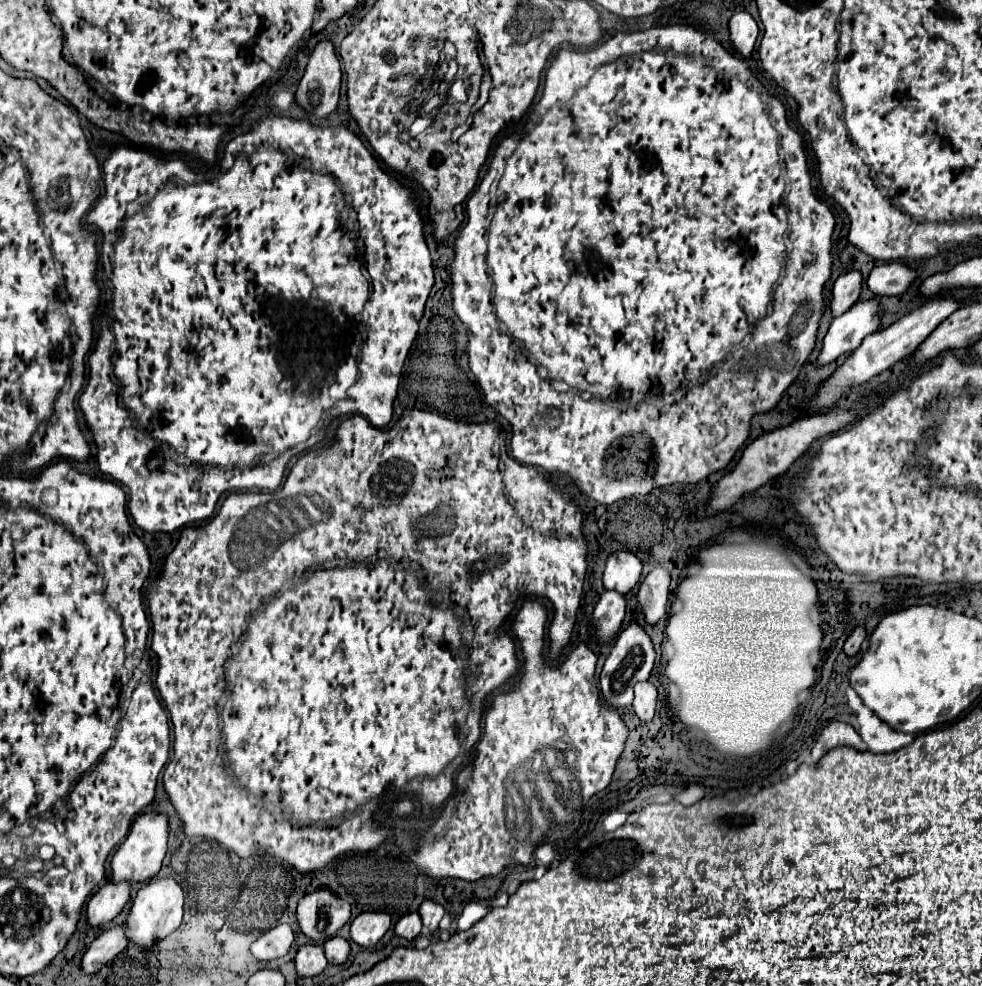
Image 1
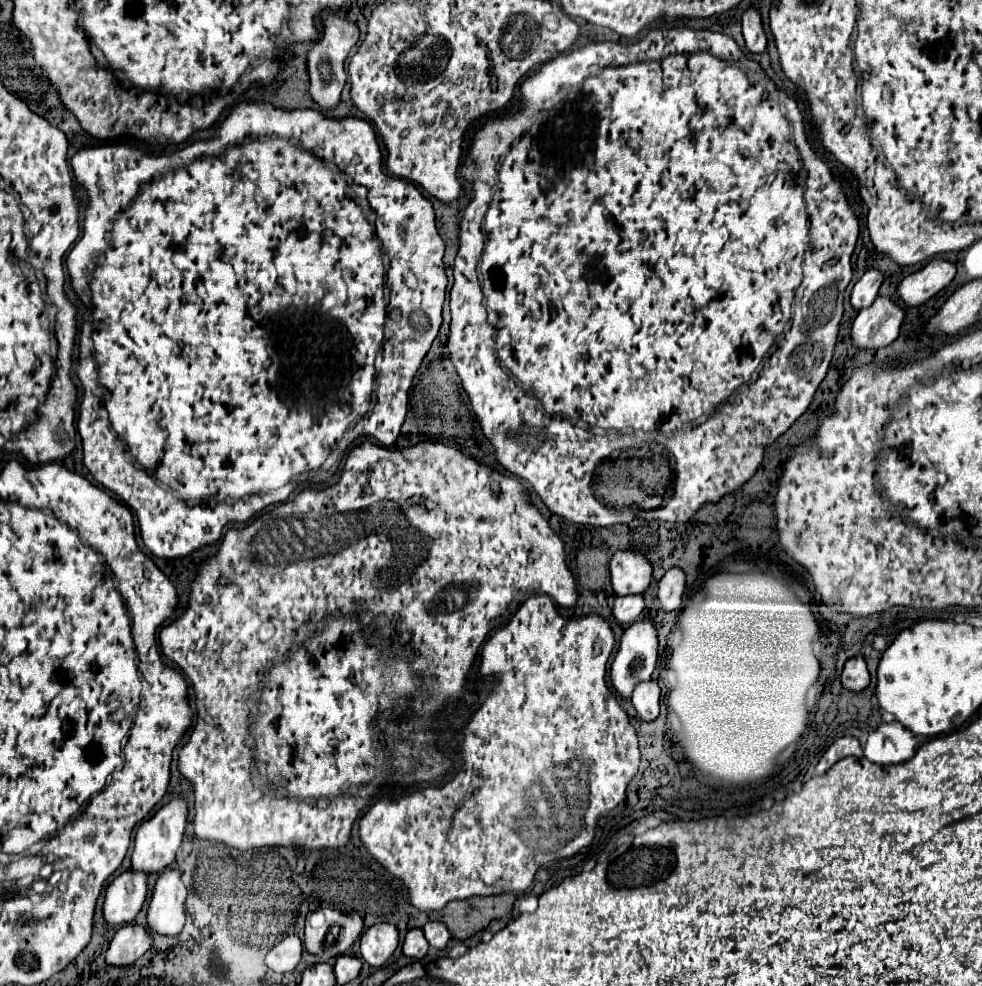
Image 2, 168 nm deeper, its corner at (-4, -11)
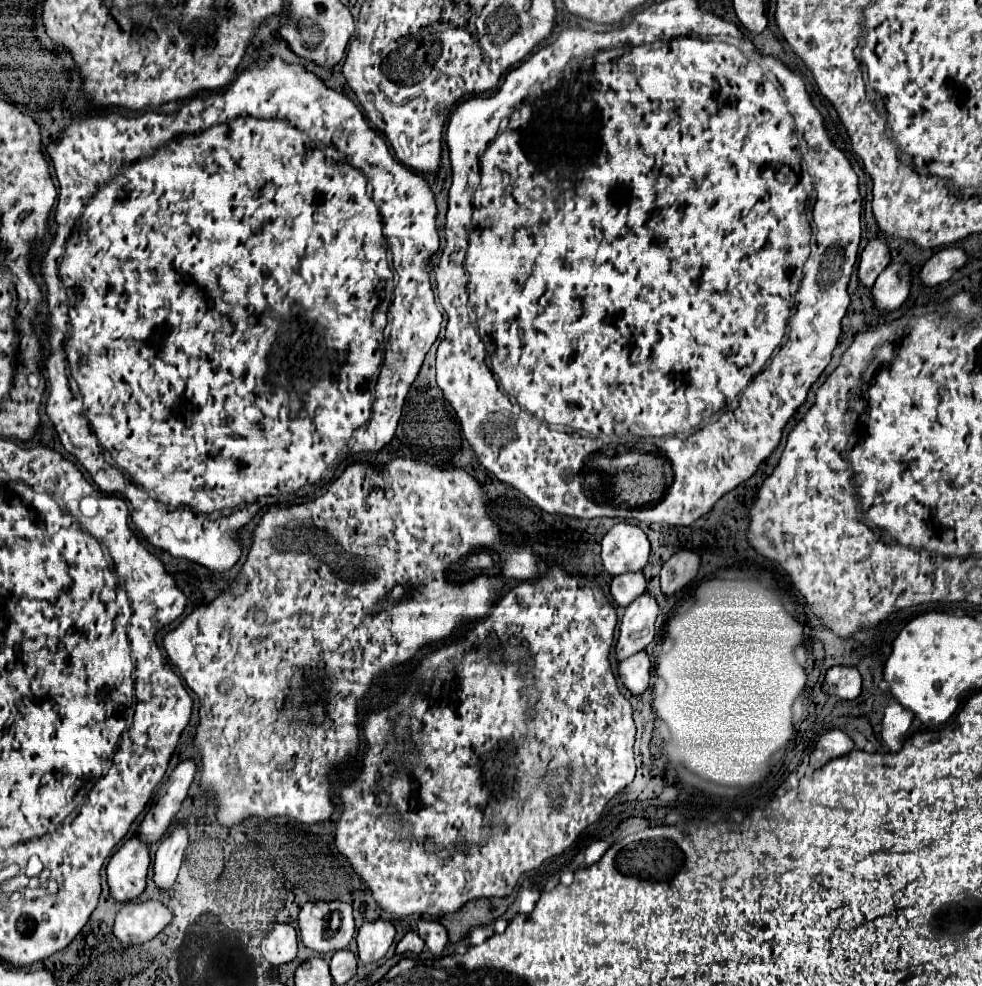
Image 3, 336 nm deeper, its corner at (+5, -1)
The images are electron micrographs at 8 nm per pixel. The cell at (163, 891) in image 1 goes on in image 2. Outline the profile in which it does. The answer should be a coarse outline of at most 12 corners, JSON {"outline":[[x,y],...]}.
{"outline":[[165,869],[153,889],[147,927],[175,937],[185,925],[187,889]]}

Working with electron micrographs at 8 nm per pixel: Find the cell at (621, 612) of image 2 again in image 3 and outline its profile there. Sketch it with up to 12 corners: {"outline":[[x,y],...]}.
{"outline":[[642,571],[612,579],[612,597],[630,605],[646,591]]}

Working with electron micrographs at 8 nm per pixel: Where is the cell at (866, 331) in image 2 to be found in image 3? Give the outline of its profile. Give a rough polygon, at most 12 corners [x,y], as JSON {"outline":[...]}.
{"outline":[[888,265],[872,287],[876,309],[898,309],[910,295],[912,267]]}

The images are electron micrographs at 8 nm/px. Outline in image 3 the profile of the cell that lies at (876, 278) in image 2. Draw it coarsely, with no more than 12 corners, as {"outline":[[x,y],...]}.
{"outline":[[872,239],[860,257],[860,285],[890,265],[890,247]]}

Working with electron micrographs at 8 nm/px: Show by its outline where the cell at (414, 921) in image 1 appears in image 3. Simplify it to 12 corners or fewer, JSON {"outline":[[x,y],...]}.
{"outline":[[408,931],[396,945],[396,953],[422,953],[424,941]]}

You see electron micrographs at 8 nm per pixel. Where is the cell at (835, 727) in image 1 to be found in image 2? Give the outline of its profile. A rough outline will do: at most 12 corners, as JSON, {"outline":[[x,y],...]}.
{"outline":[[851,735],[835,739],[815,767],[823,775],[839,759],[863,757],[859,741]]}

